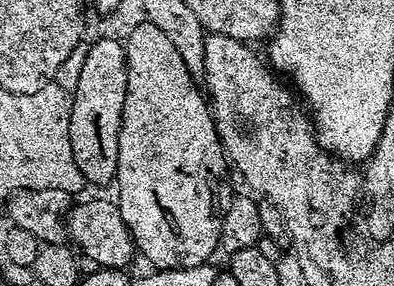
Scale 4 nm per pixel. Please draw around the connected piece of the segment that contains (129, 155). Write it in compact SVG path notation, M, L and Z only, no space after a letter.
M145 19L139 21L130 38L124 41L126 98L120 127L116 204L132 235L135 250L141 256L143 253L154 264L155 270L188 269L207 264L210 256L219 252L222 180L228 170L228 158L214 126L214 114L210 112L207 98L188 67L184 67L184 59L180 59L175 45L160 27Z

